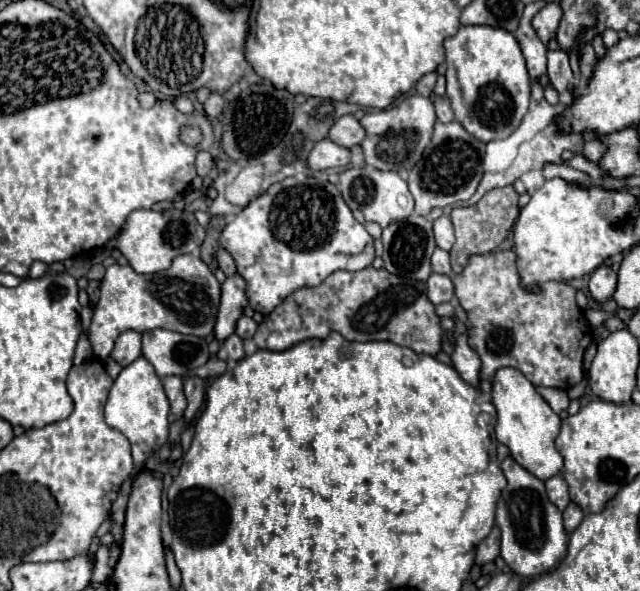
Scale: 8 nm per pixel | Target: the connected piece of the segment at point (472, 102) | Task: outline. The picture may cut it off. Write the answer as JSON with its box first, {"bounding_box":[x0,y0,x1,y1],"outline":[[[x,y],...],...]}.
{"bounding_box":[445,25,531,143],"outline":[[[469,25],[445,39],[447,97],[455,119],[481,143],[509,137],[529,109],[531,81],[515,37],[499,27]]]}

